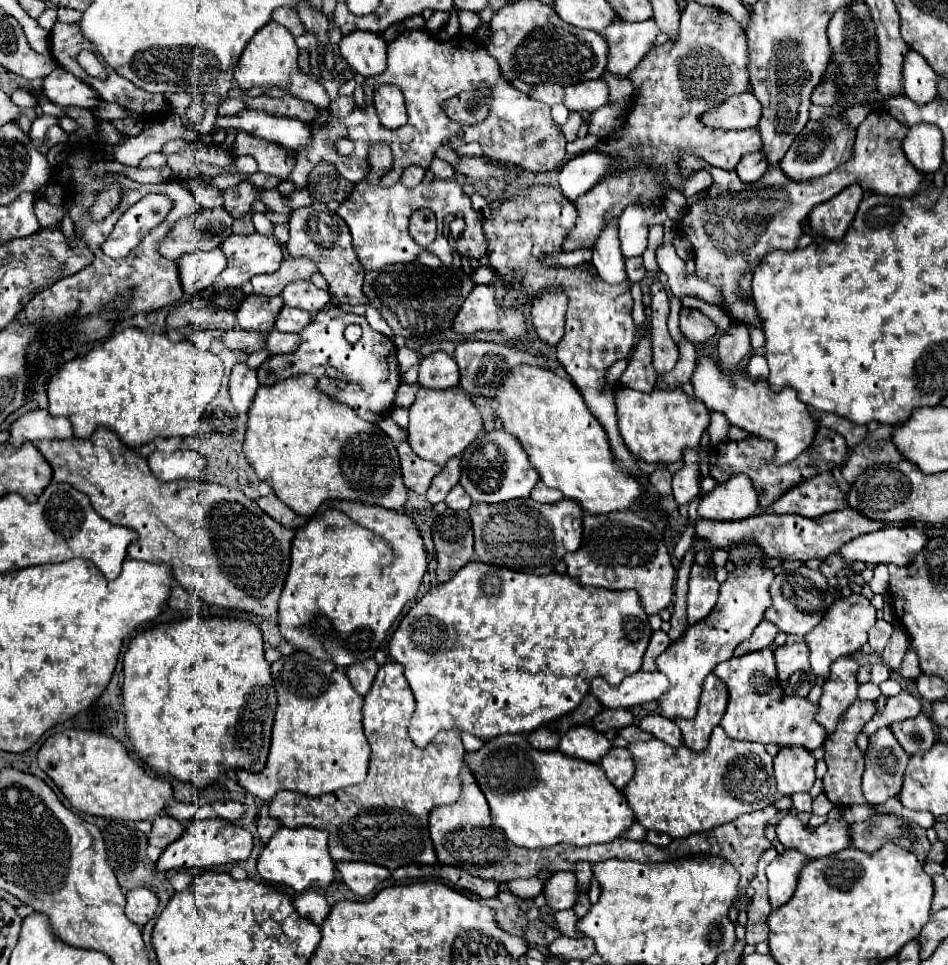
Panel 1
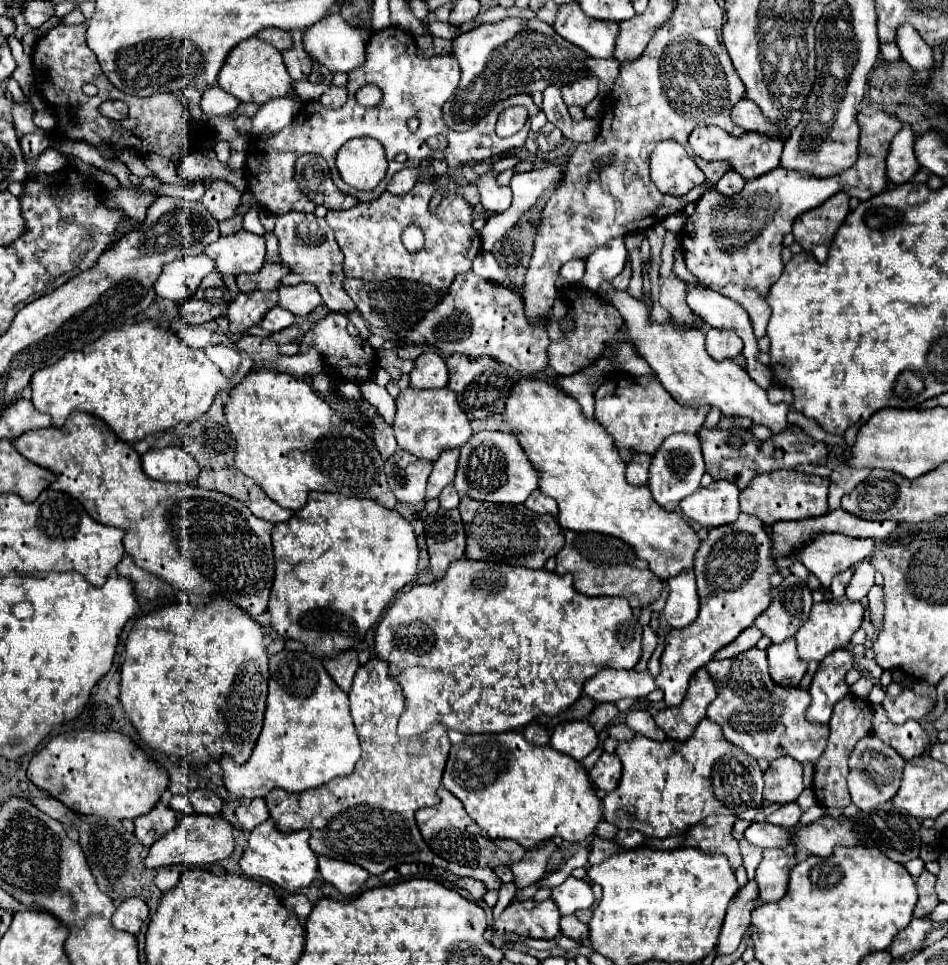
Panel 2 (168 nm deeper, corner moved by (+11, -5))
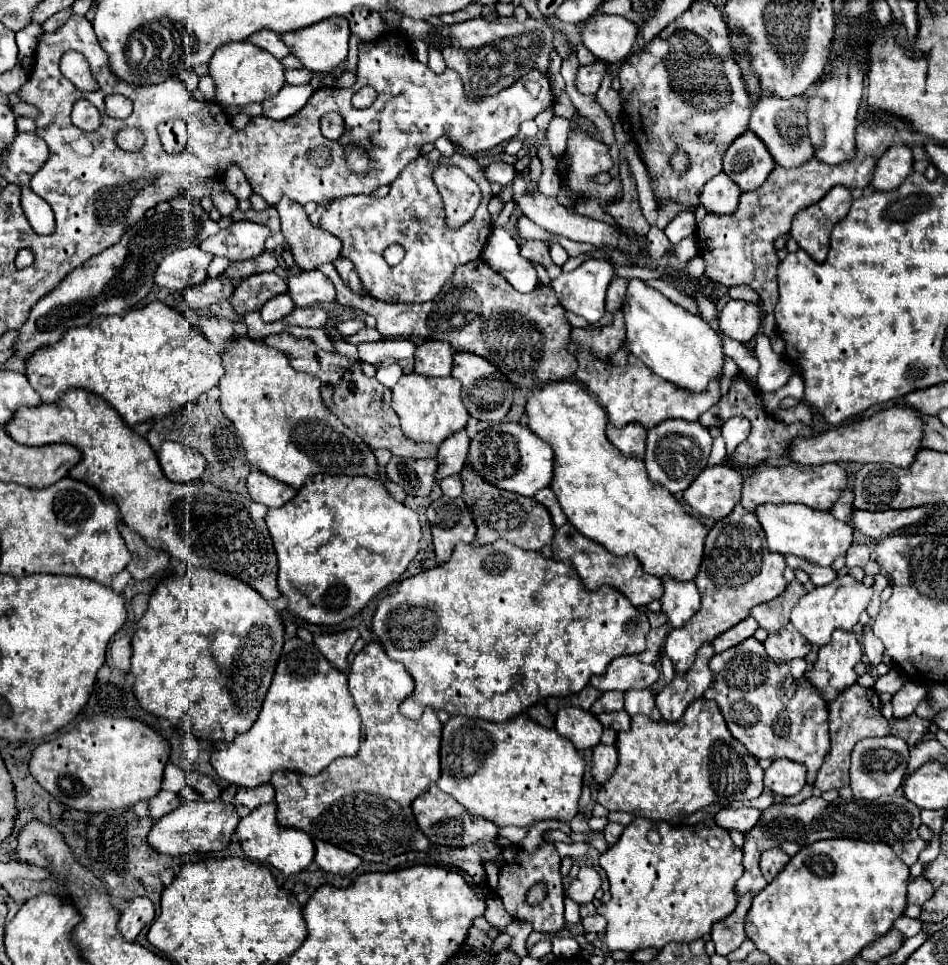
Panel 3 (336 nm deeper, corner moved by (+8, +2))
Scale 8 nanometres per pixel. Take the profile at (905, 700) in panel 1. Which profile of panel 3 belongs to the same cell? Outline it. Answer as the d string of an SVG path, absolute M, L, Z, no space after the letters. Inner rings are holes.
M913 681L905 683L891 699L893 715L897 719L903 719L903 717L911 715L915 711L915 707L923 701L923 697L925 697L925 687L923 685L917 685Z

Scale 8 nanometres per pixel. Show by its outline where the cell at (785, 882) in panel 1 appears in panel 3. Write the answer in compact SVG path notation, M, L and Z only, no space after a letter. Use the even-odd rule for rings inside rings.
M779 847L769 849L761 855L761 873L767 879L767 883L771 883L783 871L783 867L789 863L789 859L791 857L785 851L781 851Z

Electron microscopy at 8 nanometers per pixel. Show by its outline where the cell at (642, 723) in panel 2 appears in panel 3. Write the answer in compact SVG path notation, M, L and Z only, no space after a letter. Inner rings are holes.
M629 689L625 691L625 711L633 715L649 715L653 721L659 721L661 715L655 707L655 697L649 689Z

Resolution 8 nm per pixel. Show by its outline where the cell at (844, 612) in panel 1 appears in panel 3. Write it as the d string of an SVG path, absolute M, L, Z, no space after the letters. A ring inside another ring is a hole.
M839 575L833 583L823 585L823 587L815 587L811 593L801 597L799 603L791 611L791 623L797 631L801 631L801 635L807 639L807 643L821 647L821 645L829 643L831 633L835 629L851 631L857 625L859 615L863 611L867 611L867 605L871 601L871 597L873 597L871 587L867 587L863 583L857 583L849 575Z

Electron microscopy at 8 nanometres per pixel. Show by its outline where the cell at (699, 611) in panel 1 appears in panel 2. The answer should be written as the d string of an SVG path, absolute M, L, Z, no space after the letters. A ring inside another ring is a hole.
M682 572L668 580L670 594L664 608L664 618L672 628L684 628L698 616L698 590L694 572Z

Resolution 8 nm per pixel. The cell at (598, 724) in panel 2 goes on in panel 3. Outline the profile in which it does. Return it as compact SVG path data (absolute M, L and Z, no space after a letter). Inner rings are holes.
M611 691L611 693L601 693L601 697L593 703L591 713L599 715L603 711L621 711L621 709L623 709L623 693Z

